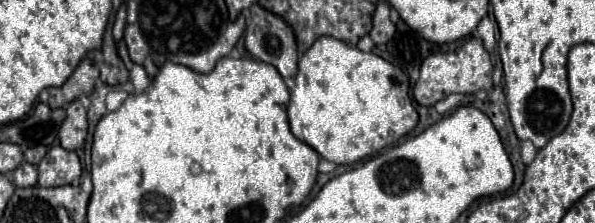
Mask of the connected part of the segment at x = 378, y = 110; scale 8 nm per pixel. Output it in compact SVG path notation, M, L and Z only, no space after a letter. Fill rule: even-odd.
M318 37L298 63L288 119L292 133L316 149L320 157L336 165L350 165L410 133L418 123L418 113L410 99L410 81L402 69L340 39Z

